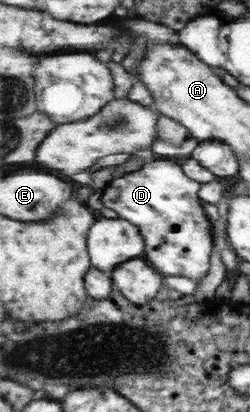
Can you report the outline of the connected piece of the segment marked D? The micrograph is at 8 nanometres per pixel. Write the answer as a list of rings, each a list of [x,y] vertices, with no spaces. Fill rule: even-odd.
[[[158,158],[144,163],[137,171],[126,173],[112,180],[102,192],[102,202],[106,208],[111,208],[121,219],[126,219],[140,227],[144,235],[147,249],[144,259],[153,265],[160,273],[168,276],[185,276],[191,280],[202,280],[210,272],[210,256],[214,248],[214,238],[210,219],[207,217],[203,204],[200,204],[199,192],[202,183],[190,178],[183,169],[180,160],[173,158]]]

